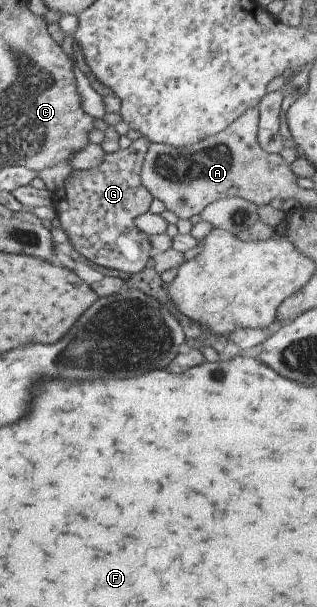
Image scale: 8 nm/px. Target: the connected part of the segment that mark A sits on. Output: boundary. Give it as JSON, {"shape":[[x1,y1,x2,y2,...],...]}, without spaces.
{"shape":[[257,109,239,115,230,125,214,135,189,146,173,148,152,144,146,150,140,183,151,197,164,203,166,210,180,219,198,215,210,202,222,198,240,198,255,206,268,205,276,199,294,199,296,176,278,154,266,153,257,145]]}

